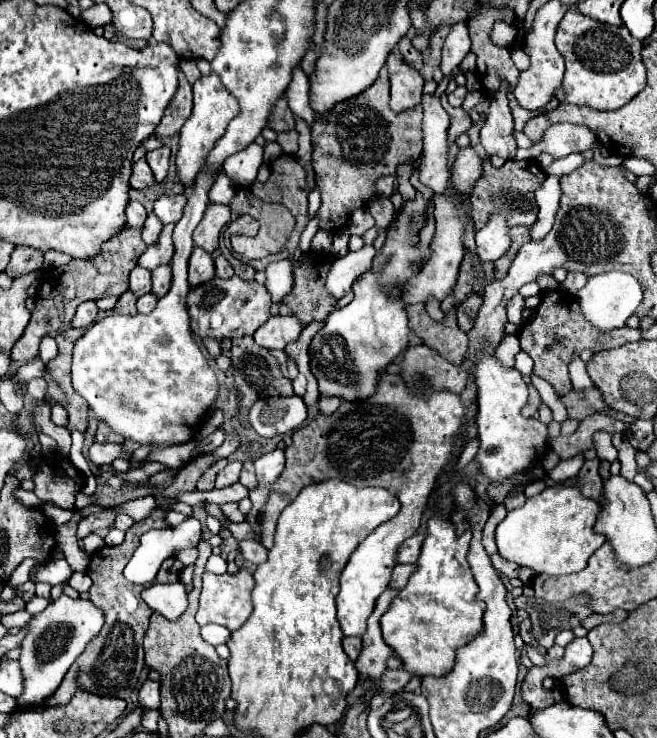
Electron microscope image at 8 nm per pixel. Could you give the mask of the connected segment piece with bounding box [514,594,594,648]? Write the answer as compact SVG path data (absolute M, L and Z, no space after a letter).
M578 594L564 602L546 602L534 596L518 596L514 598L516 608L524 608L532 620L534 638L544 646L550 648L554 638L562 630L572 630L582 624L584 618L592 616L594 612L588 606L590 598L586 594Z

